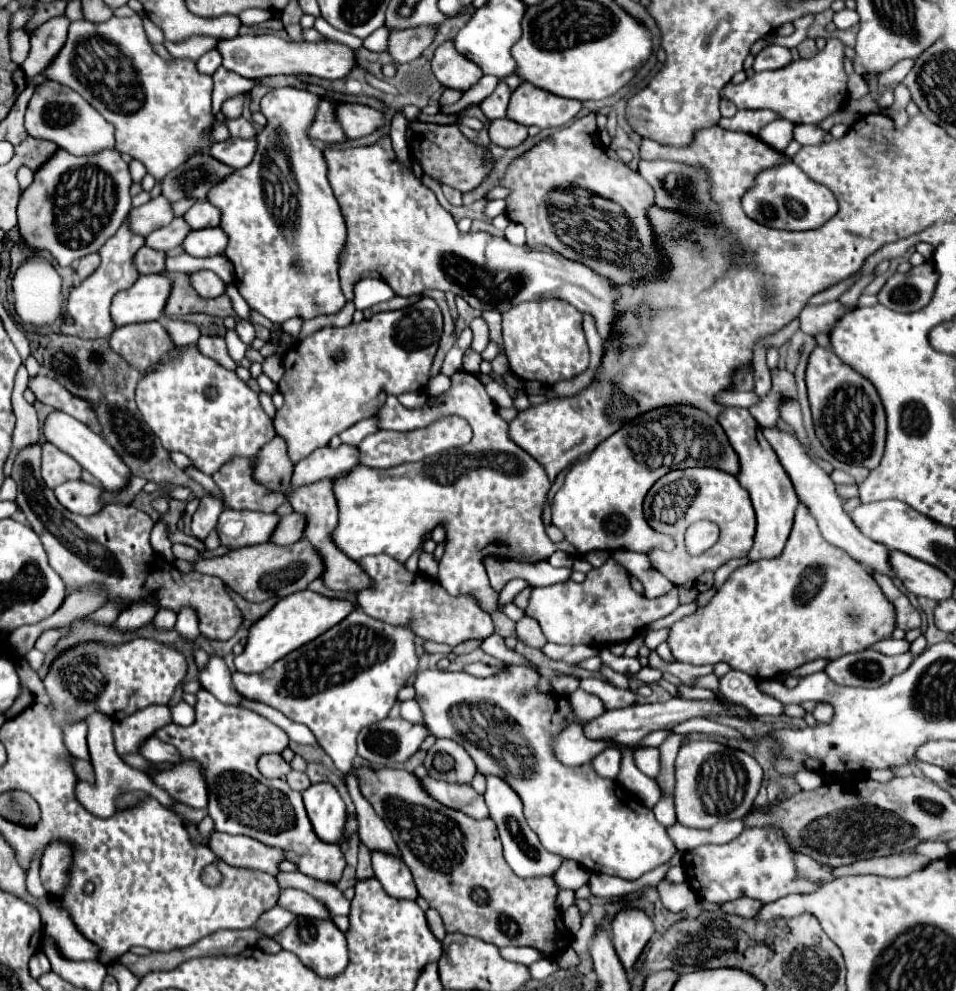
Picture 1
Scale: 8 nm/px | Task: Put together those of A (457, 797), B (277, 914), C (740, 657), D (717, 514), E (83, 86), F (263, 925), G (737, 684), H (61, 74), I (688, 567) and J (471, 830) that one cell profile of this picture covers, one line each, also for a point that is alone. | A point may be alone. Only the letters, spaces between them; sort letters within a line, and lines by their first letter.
A
B F
C
D I
E H
G
J

